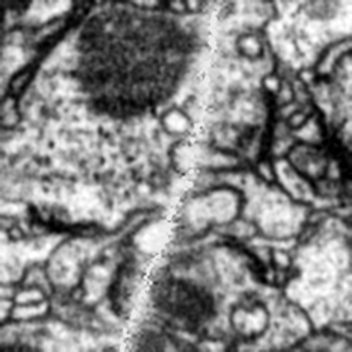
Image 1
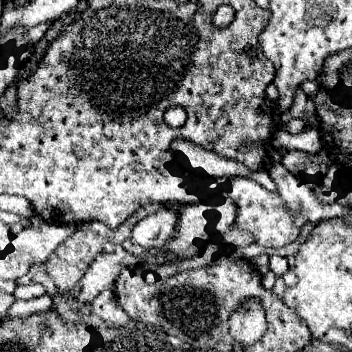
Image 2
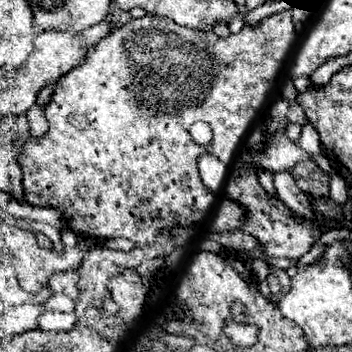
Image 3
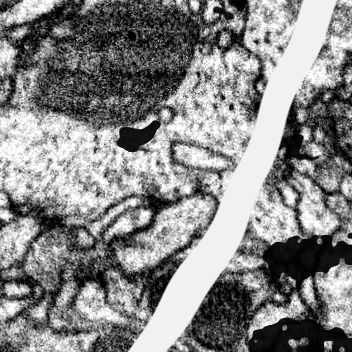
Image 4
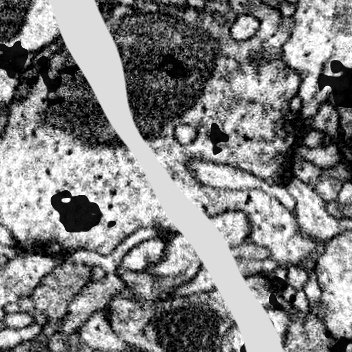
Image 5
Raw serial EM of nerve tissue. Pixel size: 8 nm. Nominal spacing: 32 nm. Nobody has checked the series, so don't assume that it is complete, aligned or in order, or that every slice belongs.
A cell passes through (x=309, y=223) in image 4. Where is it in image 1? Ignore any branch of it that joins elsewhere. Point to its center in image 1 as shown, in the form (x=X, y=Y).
(x=300, y=190)

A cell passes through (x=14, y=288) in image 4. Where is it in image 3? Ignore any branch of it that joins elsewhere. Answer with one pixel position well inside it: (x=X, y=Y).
(x=58, y=302)

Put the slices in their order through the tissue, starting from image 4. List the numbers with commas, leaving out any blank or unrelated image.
4, 5, 2, 1, 3

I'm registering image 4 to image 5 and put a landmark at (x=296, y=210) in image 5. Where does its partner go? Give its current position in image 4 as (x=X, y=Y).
(x=297, y=203)

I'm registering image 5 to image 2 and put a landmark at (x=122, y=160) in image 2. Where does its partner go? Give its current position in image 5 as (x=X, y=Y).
(x=115, y=185)

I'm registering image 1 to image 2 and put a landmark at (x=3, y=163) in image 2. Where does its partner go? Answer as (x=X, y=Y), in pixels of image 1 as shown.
(x=2, y=170)

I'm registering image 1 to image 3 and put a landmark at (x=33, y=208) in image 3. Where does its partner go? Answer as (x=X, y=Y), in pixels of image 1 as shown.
(x=7, y=201)

